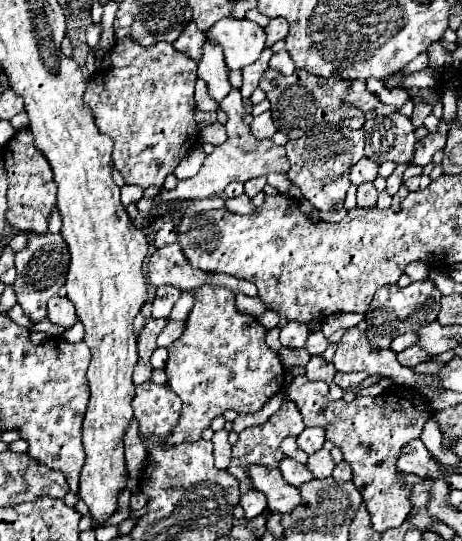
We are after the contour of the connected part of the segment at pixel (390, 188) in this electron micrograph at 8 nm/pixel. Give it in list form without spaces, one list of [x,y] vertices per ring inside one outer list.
[[[399,164],[399,166],[395,168],[395,172],[387,178],[387,192],[389,192],[391,196],[395,196],[397,190],[399,190],[399,186],[403,184],[403,172],[405,172],[405,168],[407,168],[407,166]]]

